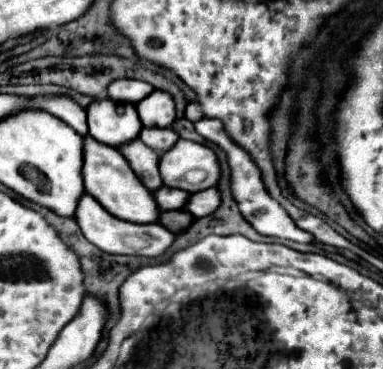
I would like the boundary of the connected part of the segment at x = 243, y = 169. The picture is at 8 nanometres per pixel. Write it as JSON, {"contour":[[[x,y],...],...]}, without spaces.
{"contour":[[[203,117],[201,121],[195,123],[195,129],[201,137],[205,137],[207,141],[219,145],[227,157],[229,157],[229,165],[231,165],[231,189],[233,189],[233,197],[237,199],[239,211],[243,213],[243,217],[261,233],[261,235],[271,235],[271,237],[279,237],[279,239],[291,239],[297,243],[313,243],[315,237],[303,229],[299,229],[293,219],[285,213],[285,209],[267,193],[267,187],[263,183],[263,173],[261,169],[257,169],[257,163],[253,161],[253,157],[239,147],[229,135],[225,135],[225,127],[219,119],[207,119]]]}

